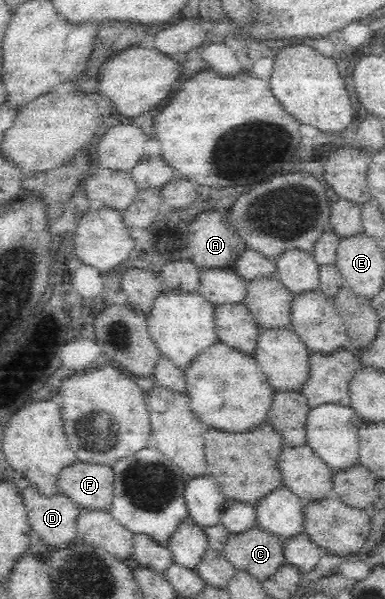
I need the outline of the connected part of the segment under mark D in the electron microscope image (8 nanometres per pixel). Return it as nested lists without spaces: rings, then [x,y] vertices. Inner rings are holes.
[[[28,484],[19,495],[31,531],[51,548],[64,548],[77,537],[75,522],[80,507],[64,494],[44,497],[34,484]]]

